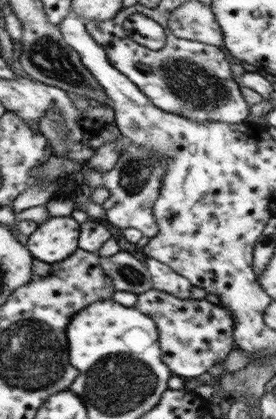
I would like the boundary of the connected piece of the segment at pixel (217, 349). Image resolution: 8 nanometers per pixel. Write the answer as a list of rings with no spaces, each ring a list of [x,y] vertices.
[[[151,288],[138,294],[134,307],[155,321],[163,362],[173,375],[184,377],[185,380],[207,377],[209,367],[212,367],[217,359],[225,360],[233,348],[236,320],[224,306],[213,304],[206,299],[183,300]]]

